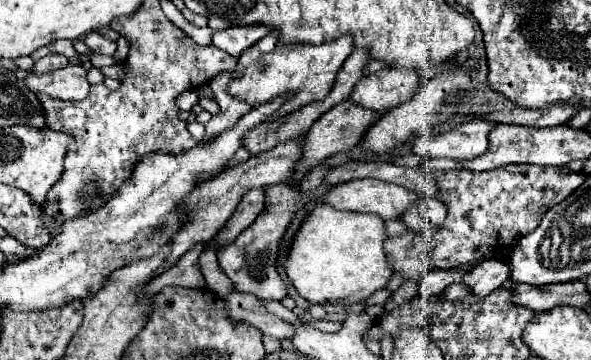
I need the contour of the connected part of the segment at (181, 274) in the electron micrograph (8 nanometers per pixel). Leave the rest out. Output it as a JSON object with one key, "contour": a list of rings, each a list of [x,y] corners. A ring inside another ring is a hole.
{"contour":[[[195,245],[193,251],[185,253],[185,257],[181,257],[181,261],[177,265],[169,267],[165,273],[161,273],[161,277],[157,277],[157,281],[151,281],[145,290],[145,296],[151,297],[151,295],[159,293],[167,285],[171,285],[171,287],[193,287],[193,289],[205,287],[205,277],[197,265],[201,251],[203,251],[203,245]]]}

